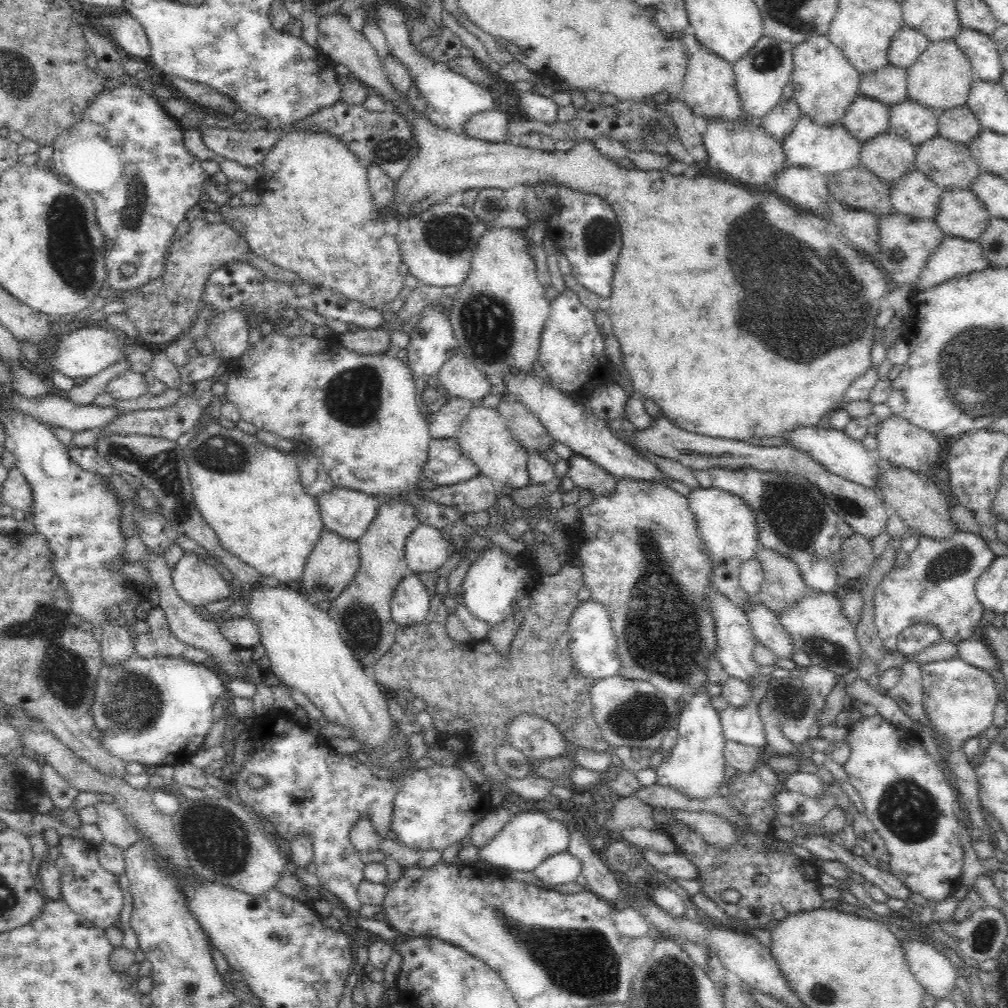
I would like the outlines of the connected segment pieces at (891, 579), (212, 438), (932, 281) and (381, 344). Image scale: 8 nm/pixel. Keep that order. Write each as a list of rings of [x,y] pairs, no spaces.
[[[958,529],[955,535],[943,541],[918,536],[918,542],[918,546],[909,554],[908,560],[902,568],[894,567],[882,577],[873,598],[876,630],[882,639],[882,644],[889,651],[894,651],[897,648],[898,634],[904,628],[924,622],[935,624],[939,628],[943,640],[957,644],[972,636],[985,609],[978,600],[975,586],[978,577],[991,566],[995,556],[986,545],[986,541],[980,535]]]
[[[208,425],[203,431],[199,432],[198,436],[192,440],[192,444],[187,447],[184,458],[187,460],[189,466],[189,477],[191,480],[191,487],[194,493],[194,502],[198,510],[202,513],[204,520],[216,531],[222,548],[237,556],[242,562],[252,566],[260,574],[271,576],[275,583],[289,583],[302,579],[304,567],[306,566],[308,557],[315,549],[318,539],[325,530],[321,514],[319,513],[319,506],[317,499],[310,496],[300,482],[300,471],[296,459],[292,454],[280,452],[276,448],[265,446],[263,442],[258,440],[255,435],[250,436],[236,427],[226,428],[220,425]]]
[[[944,237],[937,251],[930,255],[921,275],[919,290],[930,290],[949,280],[980,272],[992,266],[978,241]]]
[[[359,329],[358,332],[350,332],[340,335],[342,346],[349,352],[358,355],[374,355],[386,352],[391,348],[389,334],[378,329]]]

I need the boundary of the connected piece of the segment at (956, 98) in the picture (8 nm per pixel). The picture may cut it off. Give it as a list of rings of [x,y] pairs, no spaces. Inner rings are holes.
[[[955,41],[930,42],[919,59],[907,68],[907,98],[939,113],[952,108],[962,108],[967,106],[974,79],[975,74],[969,58]]]

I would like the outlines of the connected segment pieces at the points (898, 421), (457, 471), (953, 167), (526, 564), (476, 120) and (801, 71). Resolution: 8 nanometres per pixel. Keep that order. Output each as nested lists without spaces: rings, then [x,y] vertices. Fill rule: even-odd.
[[[893,414],[887,420],[880,420],[877,434],[879,458],[888,460],[893,467],[908,469],[912,473],[931,475],[938,465],[942,465],[940,456],[942,449],[938,436],[914,426],[902,417]]]
[[[455,438],[432,440],[422,472],[423,478],[437,486],[450,486],[478,475],[479,468],[463,454]]]
[[[939,134],[916,148],[915,166],[942,190],[957,188],[970,189],[972,183],[981,173],[979,165],[972,158],[969,146],[951,143],[948,139],[940,137]]]
[[[493,544],[491,548],[484,548],[466,571],[460,589],[460,600],[471,614],[491,627],[513,614],[512,608],[518,606],[524,596],[528,597],[540,581],[541,574],[529,554],[510,557],[504,549]]]
[[[499,109],[476,114],[463,126],[463,130],[474,138],[488,142],[508,142],[509,116]]]
[[[810,35],[793,48],[791,84],[800,114],[831,127],[838,124],[859,95],[860,73],[848,63],[840,48],[826,35]]]

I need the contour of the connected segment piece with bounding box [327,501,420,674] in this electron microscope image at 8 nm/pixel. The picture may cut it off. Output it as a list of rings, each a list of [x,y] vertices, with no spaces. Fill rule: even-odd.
[[[400,501],[381,503],[375,519],[357,540],[360,568],[356,578],[340,596],[331,601],[327,611],[337,624],[340,636],[369,674],[373,674],[376,661],[386,655],[395,643],[398,624],[391,615],[391,600],[404,576],[410,572],[404,558],[404,542],[419,524],[416,509],[412,505]]]

